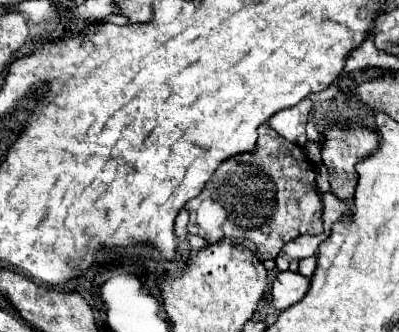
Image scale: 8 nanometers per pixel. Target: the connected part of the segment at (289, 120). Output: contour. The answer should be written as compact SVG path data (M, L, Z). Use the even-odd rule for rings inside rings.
M309 98L303 100L307 104L297 104L295 108L287 108L283 112L277 112L275 116L271 116L269 124L271 128L283 136L284 139L290 142L303 146L307 140L306 137L306 123L307 114L309 114Z

